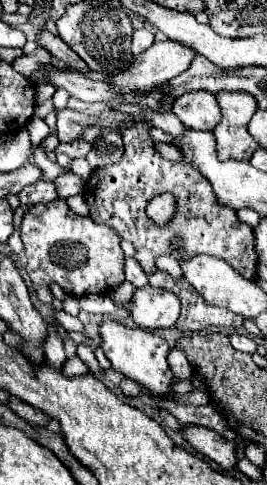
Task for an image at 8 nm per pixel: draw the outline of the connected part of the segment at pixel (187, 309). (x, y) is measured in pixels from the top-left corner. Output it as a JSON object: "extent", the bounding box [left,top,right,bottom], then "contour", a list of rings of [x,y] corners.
{"extent":[150,271,244,331],"contour":[[[156,271],[150,275],[150,283],[154,287],[168,289],[180,297],[182,313],[180,319],[176,321],[176,329],[180,331],[202,331],[206,327],[238,329],[244,323],[244,317],[238,317],[236,313],[230,313],[222,307],[214,307],[202,301],[202,297],[190,283],[186,283],[186,279],[174,279],[164,271]]]}

